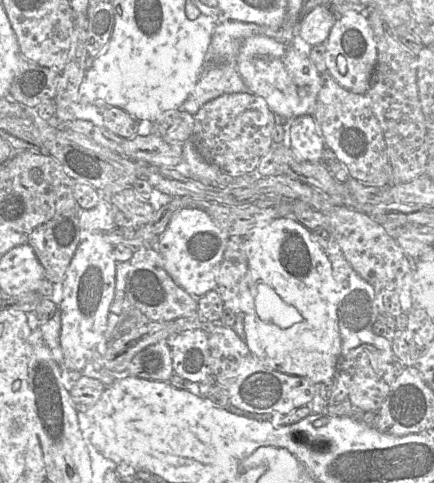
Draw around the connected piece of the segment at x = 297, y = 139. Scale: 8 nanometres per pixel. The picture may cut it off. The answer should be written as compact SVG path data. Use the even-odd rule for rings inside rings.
M302 115L292 119L290 145L292 150L305 161L321 160L326 145L314 116Z

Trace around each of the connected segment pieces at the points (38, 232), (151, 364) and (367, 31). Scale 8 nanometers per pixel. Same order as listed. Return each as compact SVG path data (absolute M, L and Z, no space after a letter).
M78 210L57 214L28 234L28 244L51 283L62 283L79 244L88 234L80 227Z
M170 340L150 345L131 360L128 374L137 378L169 382L173 375Z
M347 11L338 15L324 45L327 67L325 73L329 73L343 88L357 94L366 94L377 62L377 44L366 14Z

